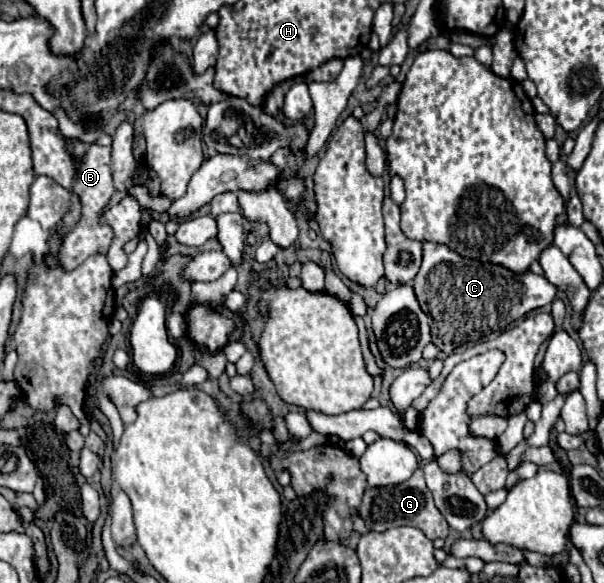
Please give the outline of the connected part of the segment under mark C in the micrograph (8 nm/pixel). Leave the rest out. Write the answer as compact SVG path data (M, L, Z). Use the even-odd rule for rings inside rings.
M431 241L423 243L423 263L419 275L413 279L413 289L419 293L419 301L425 293L425 303L435 323L433 345L447 355L459 345L475 343L489 333L499 333L511 325L511 321L521 319L537 307L553 303L557 297L557 287L543 275L531 271L515 273L503 265L467 259L443 243Z

